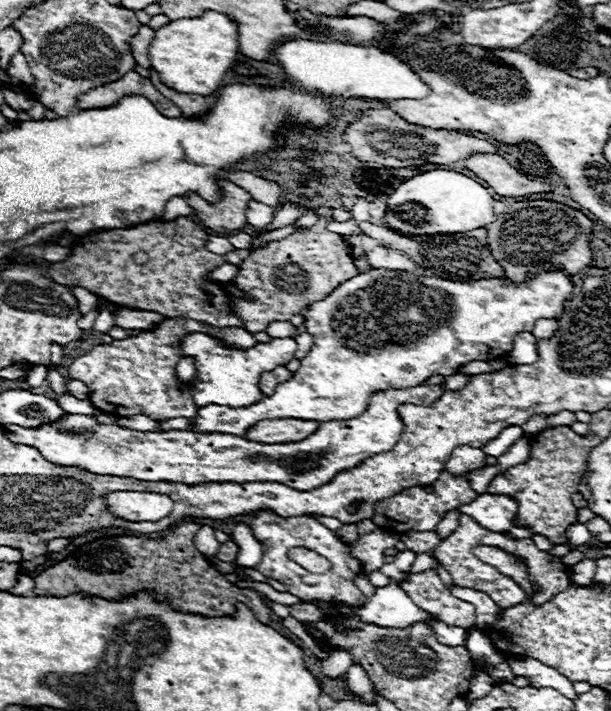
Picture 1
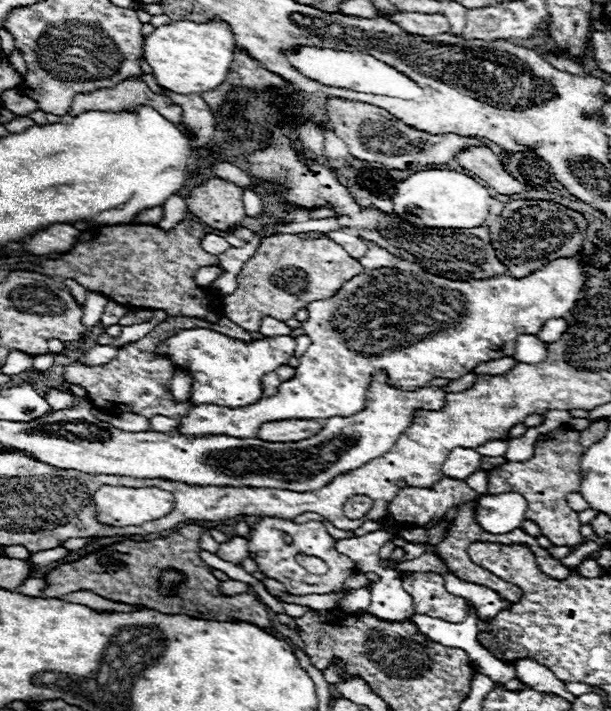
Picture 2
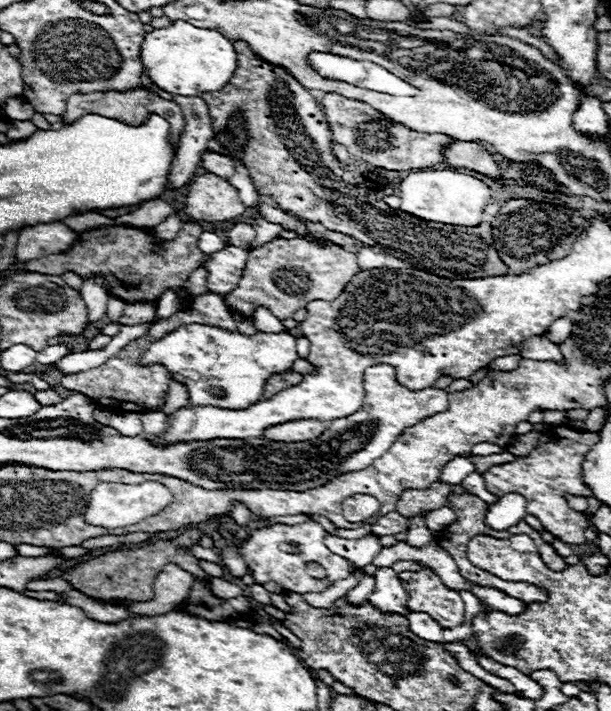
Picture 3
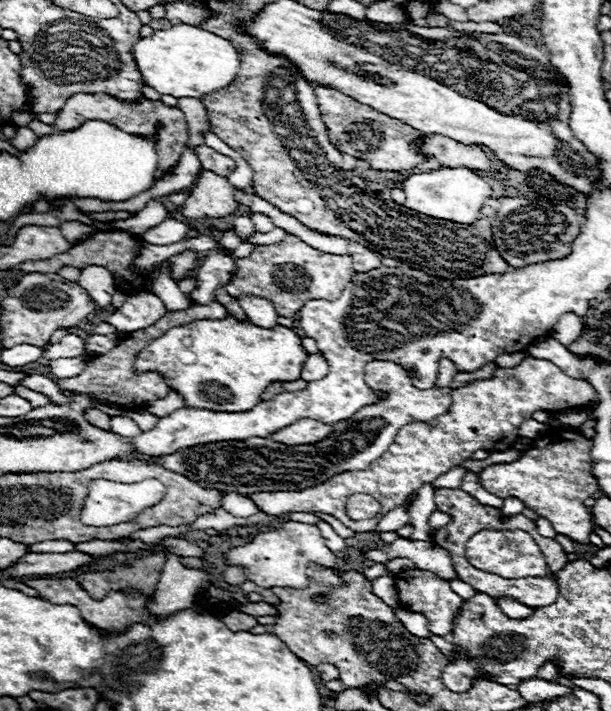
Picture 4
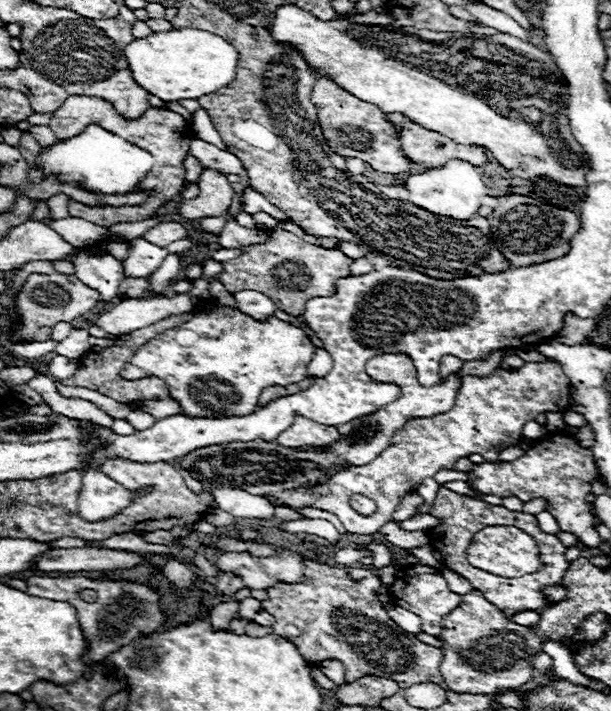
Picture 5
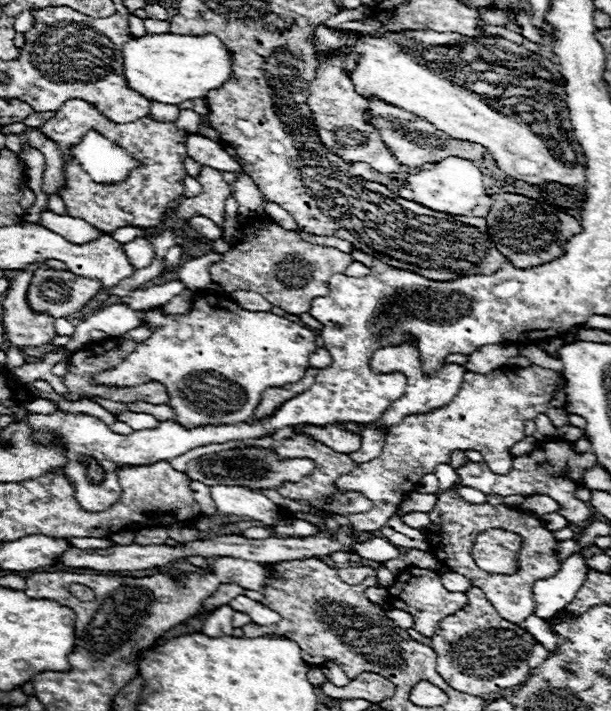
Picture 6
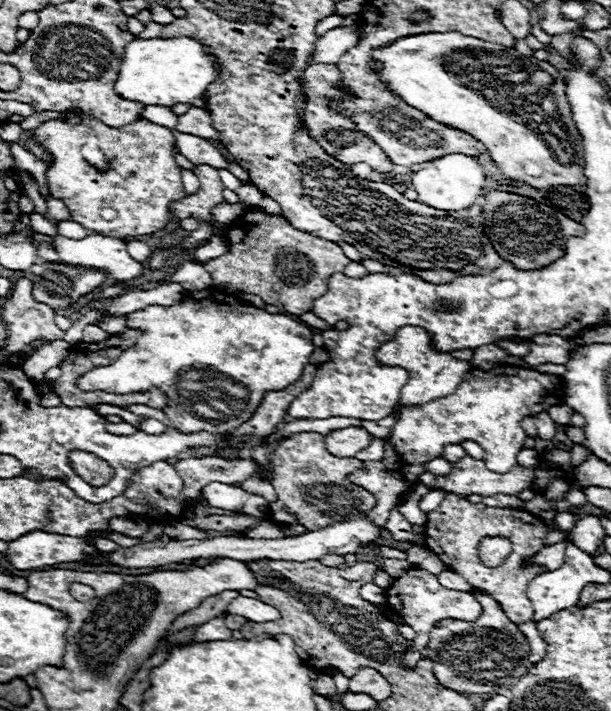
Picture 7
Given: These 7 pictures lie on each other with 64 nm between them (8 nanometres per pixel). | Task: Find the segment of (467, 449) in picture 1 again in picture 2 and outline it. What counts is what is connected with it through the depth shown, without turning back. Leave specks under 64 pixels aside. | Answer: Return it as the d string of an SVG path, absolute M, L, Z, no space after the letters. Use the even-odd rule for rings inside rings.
M454 448L448 460L442 464L442 474L454 479L465 480L480 468L480 454L472 448Z

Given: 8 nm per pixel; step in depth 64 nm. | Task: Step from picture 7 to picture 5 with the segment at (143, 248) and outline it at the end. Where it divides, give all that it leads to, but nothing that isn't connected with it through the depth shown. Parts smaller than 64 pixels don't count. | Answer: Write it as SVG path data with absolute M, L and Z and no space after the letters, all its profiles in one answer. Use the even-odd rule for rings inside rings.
M136 238L130 242L130 252L126 258L126 276L146 276L150 272L154 272L162 260L166 258L170 250L166 248L158 248L150 242L146 242L144 238Z

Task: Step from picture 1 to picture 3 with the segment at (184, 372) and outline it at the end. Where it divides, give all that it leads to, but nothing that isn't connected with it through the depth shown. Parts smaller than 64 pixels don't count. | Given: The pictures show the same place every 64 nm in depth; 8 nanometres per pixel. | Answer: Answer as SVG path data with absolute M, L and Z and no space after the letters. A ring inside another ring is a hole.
M170 382L170 390L166 396L166 402L160 406L160 412L170 414L170 412L176 412L178 408L186 408L188 404L190 402L188 402L186 388L182 388L182 384L178 384L178 382Z

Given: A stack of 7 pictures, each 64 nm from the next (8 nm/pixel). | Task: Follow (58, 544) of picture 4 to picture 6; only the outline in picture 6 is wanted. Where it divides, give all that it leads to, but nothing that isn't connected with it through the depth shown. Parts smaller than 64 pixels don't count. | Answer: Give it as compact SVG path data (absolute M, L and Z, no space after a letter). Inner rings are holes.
M68 538L73 547L79 549L105 549L112 548L112 540L109 538Z

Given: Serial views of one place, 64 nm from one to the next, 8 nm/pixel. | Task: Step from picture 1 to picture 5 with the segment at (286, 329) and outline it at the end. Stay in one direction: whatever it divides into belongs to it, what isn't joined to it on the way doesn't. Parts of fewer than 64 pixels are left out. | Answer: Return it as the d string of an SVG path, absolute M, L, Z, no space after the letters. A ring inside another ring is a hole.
M254 290L234 292L232 296L236 300L238 310L242 310L242 312L246 312L250 316L258 316L258 320L262 320L266 316L272 316L274 310L276 310L274 302L268 296L264 296L260 292L254 292Z

